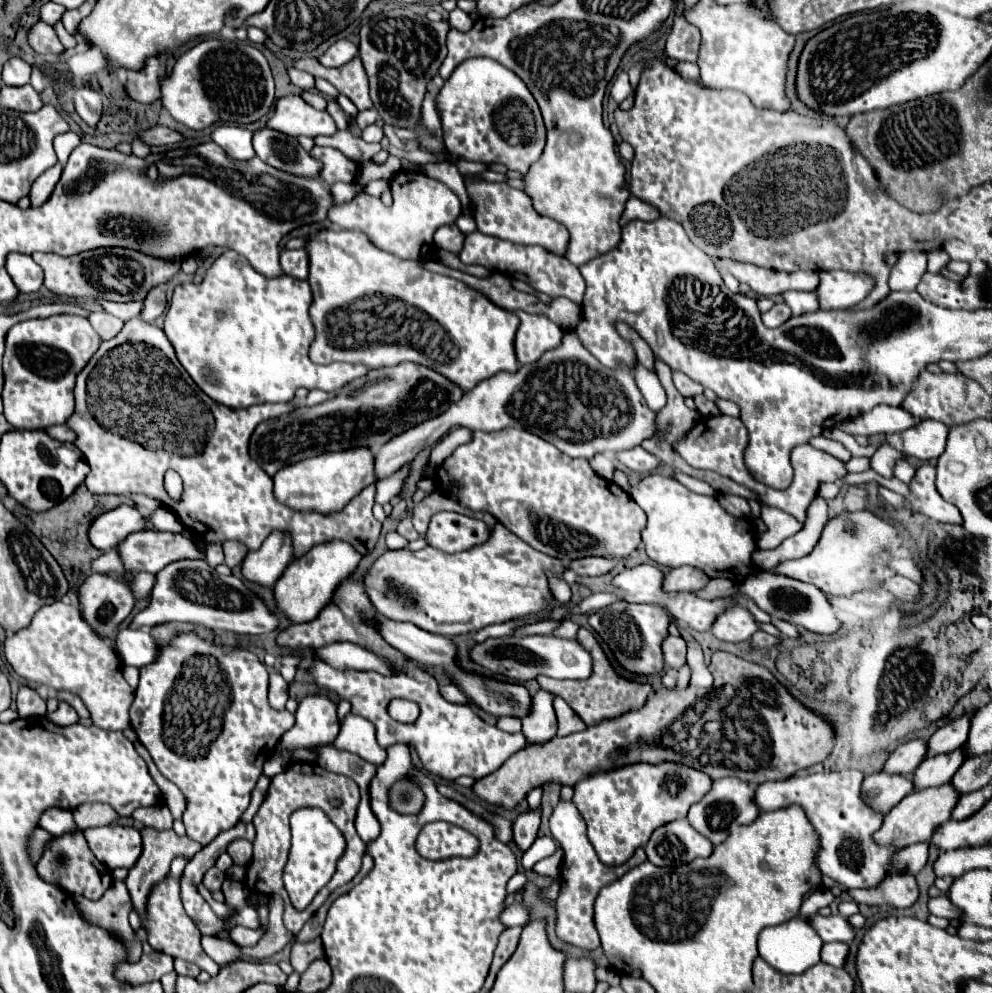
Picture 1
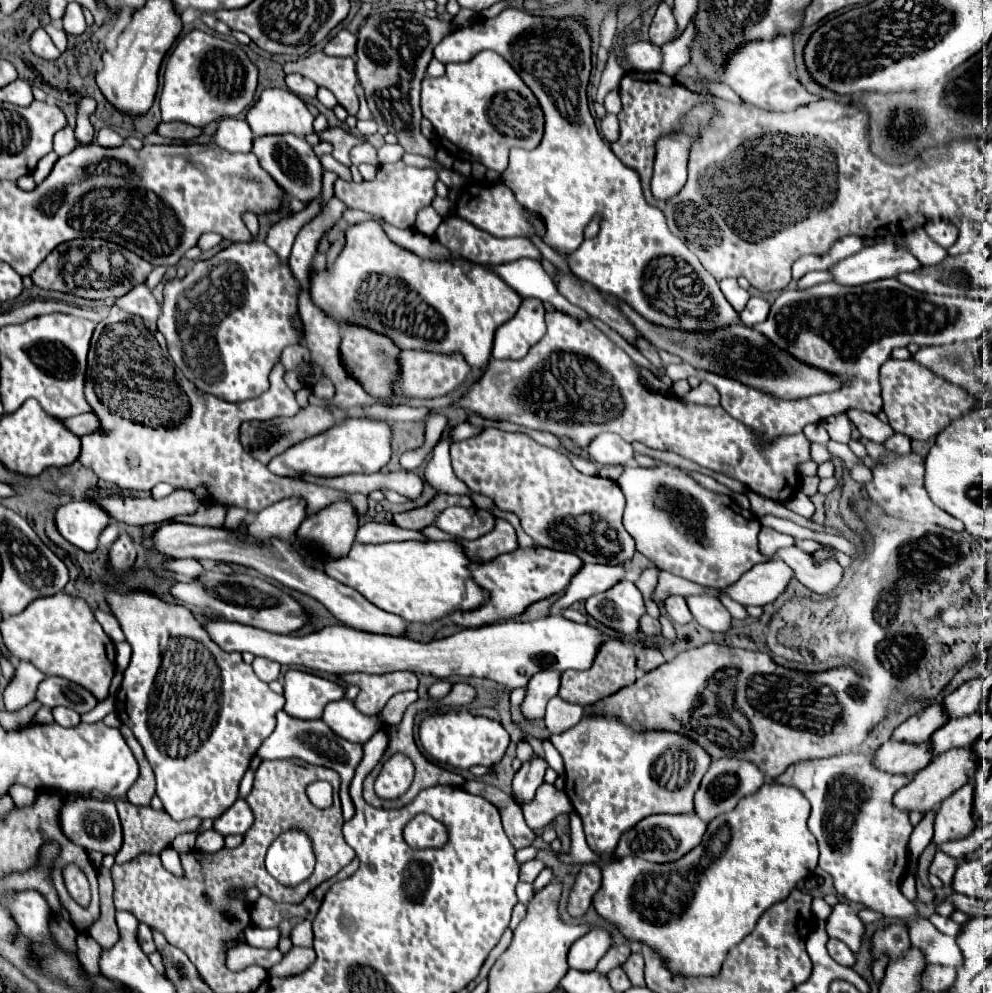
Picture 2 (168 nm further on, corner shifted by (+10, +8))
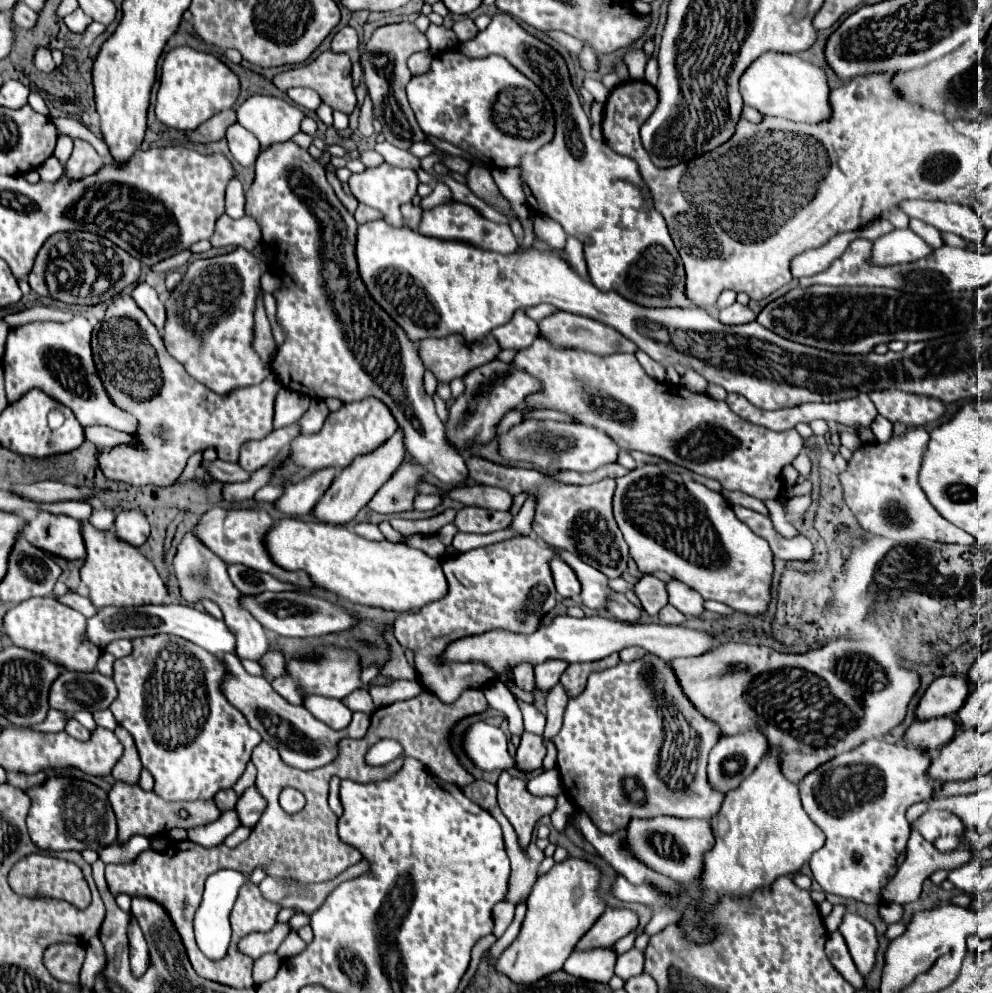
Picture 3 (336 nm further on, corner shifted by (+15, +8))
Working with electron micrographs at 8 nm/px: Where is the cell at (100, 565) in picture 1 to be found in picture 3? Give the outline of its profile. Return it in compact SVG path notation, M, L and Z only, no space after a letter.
M96 504L90 520L88 520L96 530L100 532L108 532L114 526L114 512L102 504Z

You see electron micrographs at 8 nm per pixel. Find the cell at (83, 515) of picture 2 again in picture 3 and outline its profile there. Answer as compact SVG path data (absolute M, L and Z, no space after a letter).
M44 510L38 512L38 516L26 524L24 536L30 544L68 560L86 556L82 522L64 514L50 514Z

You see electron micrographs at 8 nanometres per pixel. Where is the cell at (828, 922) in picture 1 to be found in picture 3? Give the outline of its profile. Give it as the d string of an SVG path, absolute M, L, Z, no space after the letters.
M844 914L838 932L844 936L858 972L862 976L870 974L878 950L878 938L874 926L858 914Z

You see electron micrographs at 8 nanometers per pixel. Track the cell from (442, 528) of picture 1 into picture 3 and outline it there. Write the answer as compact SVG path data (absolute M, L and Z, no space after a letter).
M464 506L462 510L458 510L452 524L458 528L458 532L488 534L488 532L508 528L510 522L512 522L510 512L496 512L496 510L486 510L478 506Z

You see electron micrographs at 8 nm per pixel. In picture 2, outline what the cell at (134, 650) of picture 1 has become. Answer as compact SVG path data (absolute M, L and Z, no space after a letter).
M93 610L93 616L95 616L95 620L101 624L101 628L105 630L105 634L107 634L113 642L125 640L125 636L123 636L123 632L121 632L121 626L119 626L119 622L115 620L113 614L103 612L103 610Z

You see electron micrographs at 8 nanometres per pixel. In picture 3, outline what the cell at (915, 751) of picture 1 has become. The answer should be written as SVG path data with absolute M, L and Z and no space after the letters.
M942 676L936 678L916 708L916 720L934 720L942 716L954 716L970 692L968 678Z

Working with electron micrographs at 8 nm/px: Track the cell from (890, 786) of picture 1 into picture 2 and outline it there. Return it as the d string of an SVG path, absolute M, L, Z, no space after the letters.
M889 740L885 742L877 754L875 754L877 768L893 774L915 774L921 768L925 768L931 762L929 756L929 742L925 744L911 744L911 742L899 742Z

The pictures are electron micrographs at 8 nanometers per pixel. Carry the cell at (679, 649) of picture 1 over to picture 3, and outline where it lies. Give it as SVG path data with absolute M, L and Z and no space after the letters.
M616 594L610 604L608 604L608 612L610 616L614 616L616 620L624 620L624 622L638 622L640 620L640 610L636 606L632 606L624 594Z

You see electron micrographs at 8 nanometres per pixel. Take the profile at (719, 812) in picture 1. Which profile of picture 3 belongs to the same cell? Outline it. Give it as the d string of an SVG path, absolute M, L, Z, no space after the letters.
M752 730L740 736L720 738L710 752L708 782L714 790L726 794L740 786L762 762L768 744L760 732Z

